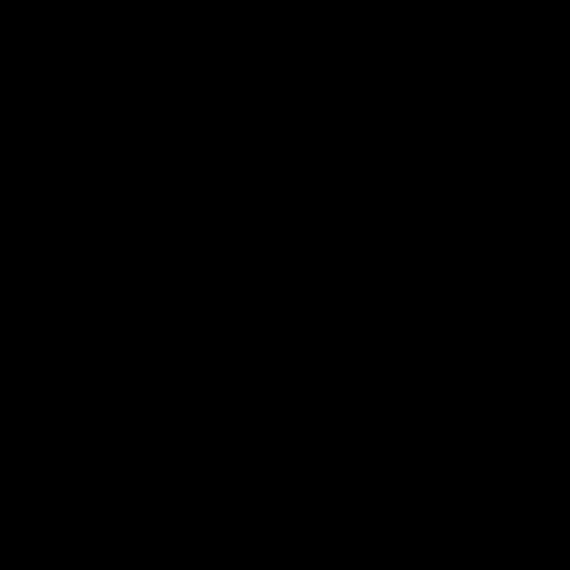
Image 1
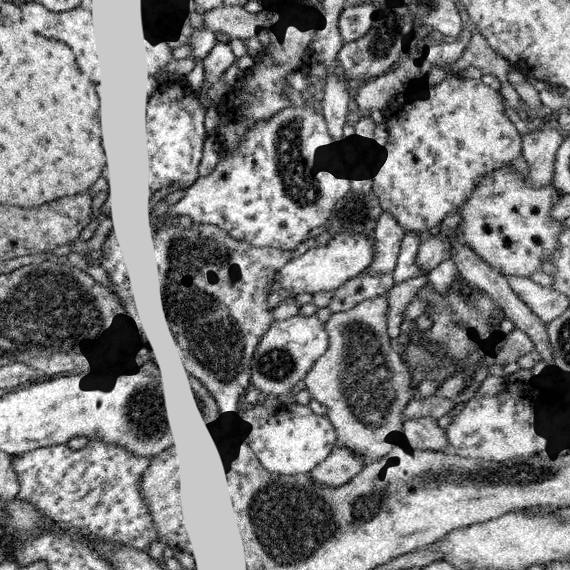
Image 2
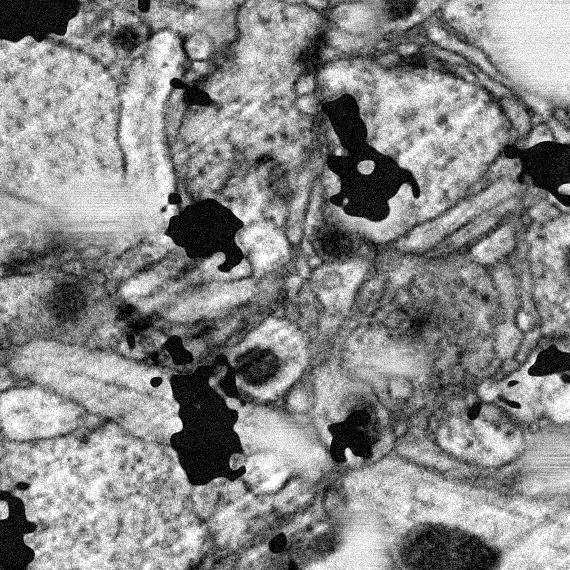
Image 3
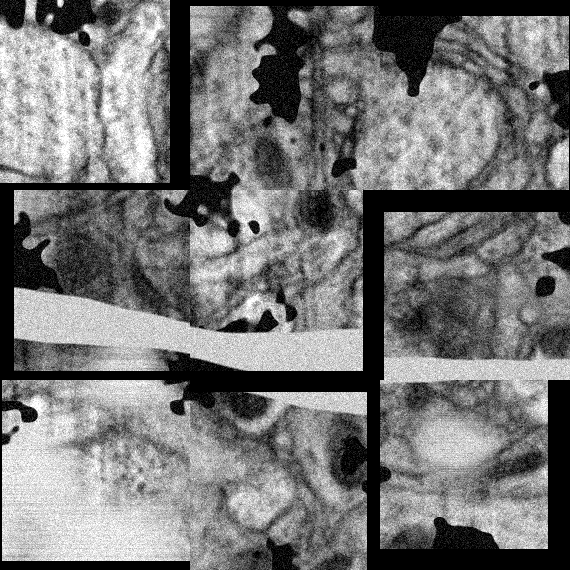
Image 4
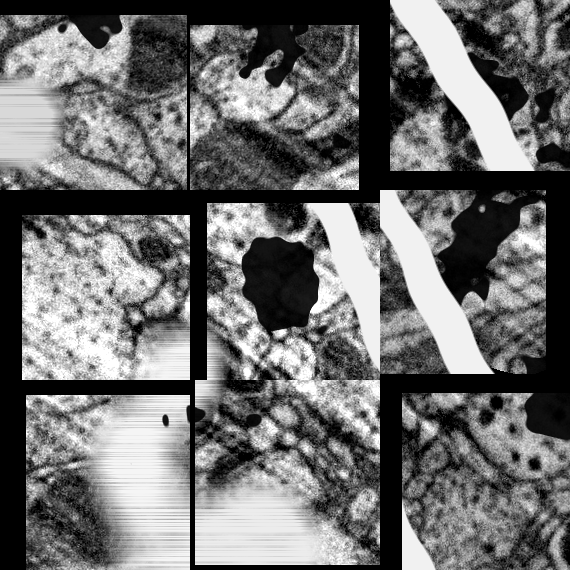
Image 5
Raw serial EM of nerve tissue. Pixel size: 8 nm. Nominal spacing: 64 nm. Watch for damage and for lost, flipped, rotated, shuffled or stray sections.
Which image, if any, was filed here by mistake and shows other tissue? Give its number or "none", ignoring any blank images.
none

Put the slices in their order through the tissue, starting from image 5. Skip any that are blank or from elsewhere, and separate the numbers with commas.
5, 2, 4, 3

